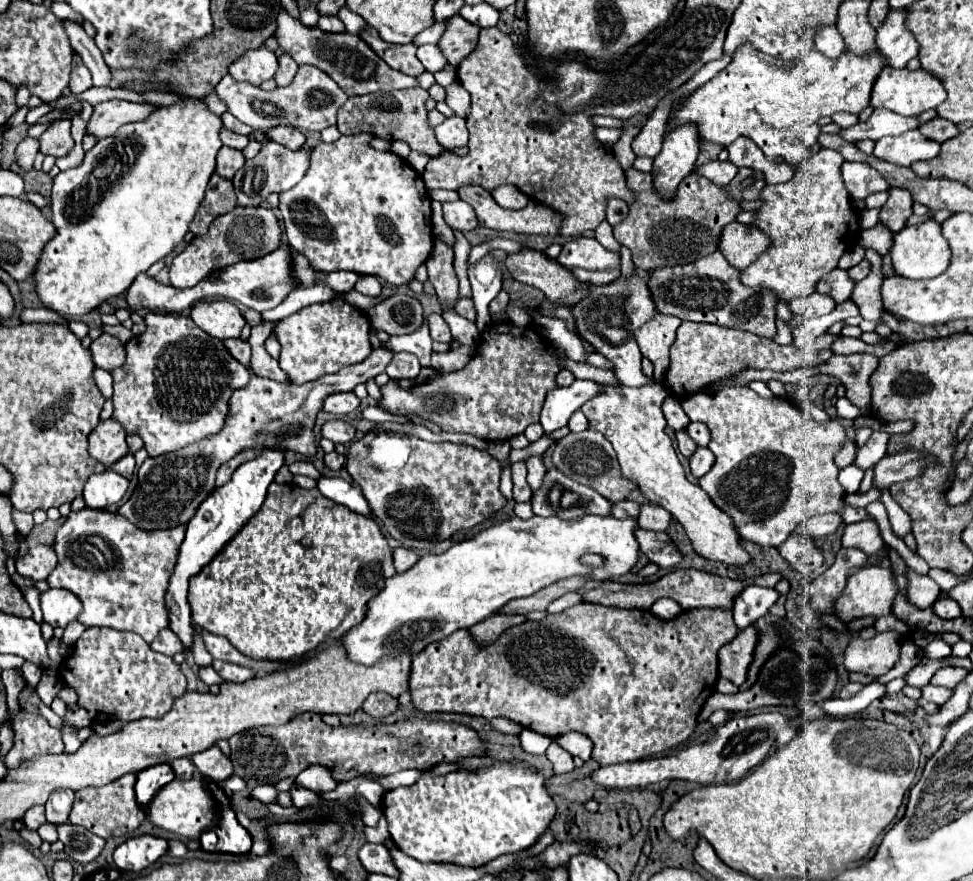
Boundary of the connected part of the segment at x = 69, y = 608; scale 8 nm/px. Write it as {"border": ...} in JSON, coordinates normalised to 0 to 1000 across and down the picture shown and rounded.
{"border":[[[52,667],[42,674],[42,692],[44,704],[50,706],[54,713],[67,713],[71,706],[79,704],[85,688],[83,681],[65,667]]]}

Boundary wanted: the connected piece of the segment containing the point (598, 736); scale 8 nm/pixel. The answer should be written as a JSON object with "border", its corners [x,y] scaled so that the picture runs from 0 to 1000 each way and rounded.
{"border":[[[599,683],[589,690],[583,690],[575,697],[566,697],[556,706],[538,706],[533,711],[525,711],[519,715],[507,731],[503,733],[492,733],[488,724],[484,722],[482,715],[470,715],[464,720],[464,724],[455,724],[455,729],[443,729],[431,747],[422,749],[422,765],[420,765],[420,788],[422,797],[431,808],[470,808],[470,810],[484,810],[484,813],[496,813],[505,817],[507,813],[519,813],[529,820],[533,820],[538,826],[550,829],[554,833],[560,833],[564,838],[572,838],[583,831],[597,831],[603,833],[612,849],[609,849],[609,860],[620,869],[632,867],[632,865],[651,865],[651,863],[661,863],[667,858],[673,858],[677,854],[683,854],[700,842],[704,842],[716,826],[716,813],[727,797],[727,792],[735,785],[737,776],[737,738],[747,731],[755,720],[757,711],[753,706],[751,692],[731,692],[731,690],[716,690],[716,692],[704,692],[700,699],[681,706],[673,697],[665,692],[644,692],[644,690],[634,690],[634,688],[616,688],[609,683]]]}

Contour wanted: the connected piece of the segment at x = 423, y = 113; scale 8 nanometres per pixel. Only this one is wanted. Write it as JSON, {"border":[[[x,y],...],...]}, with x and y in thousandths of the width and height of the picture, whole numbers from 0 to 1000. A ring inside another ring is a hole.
{"border":[[[420,100],[420,102],[404,102],[404,104],[385,104],[375,109],[361,109],[346,129],[346,145],[350,152],[369,152],[369,148],[381,148],[390,157],[402,157],[404,159],[416,159],[420,161],[422,170],[437,173],[443,179],[453,175],[453,166],[447,159],[447,152],[443,145],[439,145],[439,123],[437,114],[441,111],[439,102],[435,100]],[[387,111],[400,111],[398,120],[392,120]]]}

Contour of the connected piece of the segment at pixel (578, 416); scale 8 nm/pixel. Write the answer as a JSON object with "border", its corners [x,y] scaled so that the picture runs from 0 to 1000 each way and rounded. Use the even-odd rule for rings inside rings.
{"border":[[[593,465],[587,474],[585,474],[585,488],[587,490],[599,490],[599,488],[603,488],[605,484],[603,484],[603,474],[599,472],[599,468],[597,465]]]}

